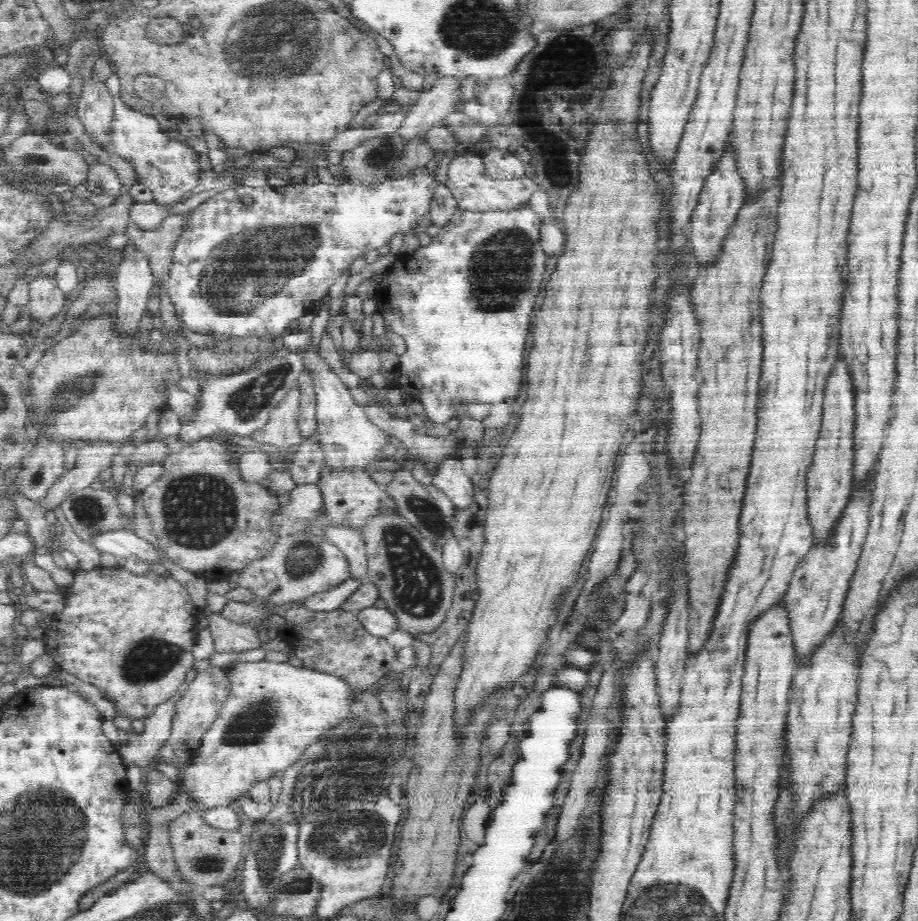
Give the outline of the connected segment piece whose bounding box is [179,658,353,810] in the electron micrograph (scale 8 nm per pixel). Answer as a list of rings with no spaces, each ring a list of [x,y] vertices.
[[[262,659],[258,662],[232,662],[226,667],[228,679],[227,699],[222,703],[215,723],[203,736],[198,754],[187,766],[179,787],[184,785],[193,790],[201,802],[200,810],[212,806],[234,805],[234,800],[241,794],[247,794],[255,781],[266,781],[272,773],[281,772],[290,766],[298,754],[326,734],[326,728],[336,724],[349,713],[353,693],[348,691],[344,680],[312,669],[290,665],[288,662],[277,663]]]

